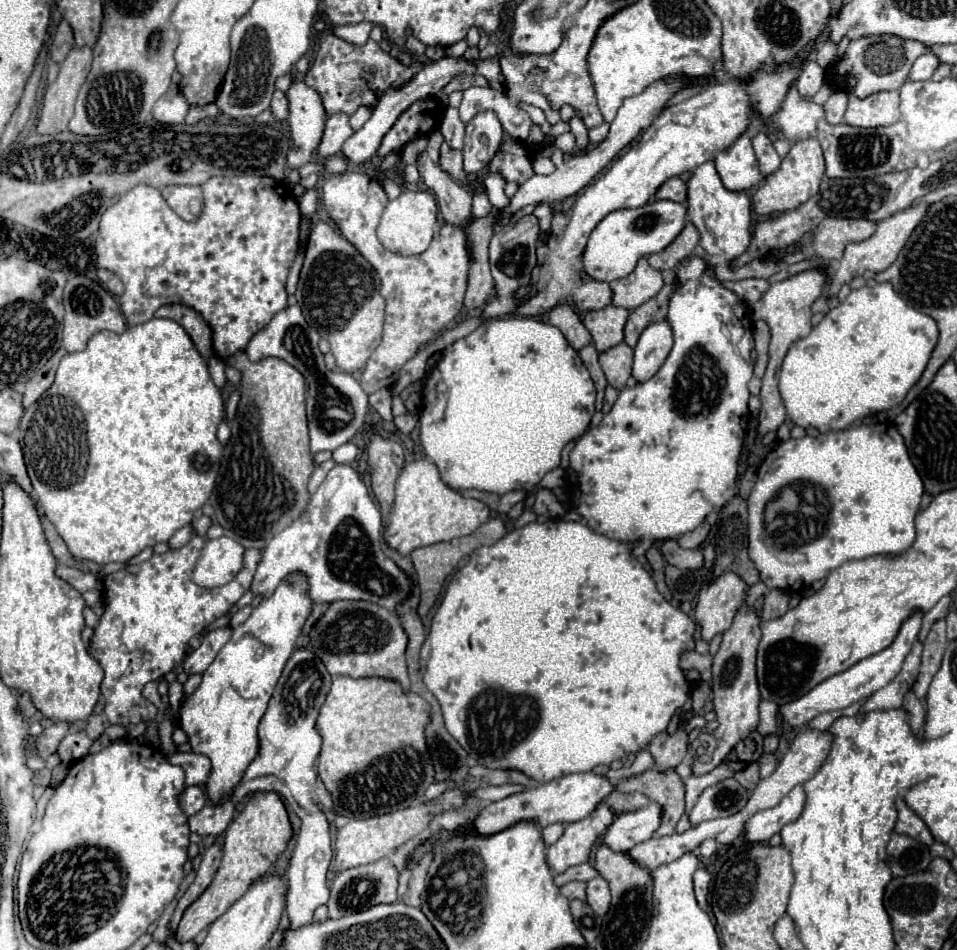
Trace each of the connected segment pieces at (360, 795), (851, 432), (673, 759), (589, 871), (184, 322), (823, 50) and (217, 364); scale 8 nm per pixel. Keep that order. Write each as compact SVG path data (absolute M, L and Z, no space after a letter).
M334 678L316 724L324 740L318 776L334 798L340 816L370 818L420 802L426 788L434 782L432 758L428 758L424 740L428 720L430 704L414 692L404 692L396 680Z
M856 426L820 434L818 438L790 438L760 466L756 486L748 498L748 526L762 542L748 546L750 560L756 564L760 580L768 588L798 590L816 580L824 580L844 562L878 554L898 556L914 542L914 516L920 508L922 494L922 480L908 458L896 426Z
M676 730L676 734L658 734L650 742L648 750L654 756L656 770L666 772L684 760L688 750L688 734L684 730Z
M586 862L586 864L578 864L578 866L568 868L564 874L556 874L556 876L554 876L554 882L556 882L558 886L564 886L566 882L572 882L572 880L588 882L588 880L592 880L592 878L596 878L596 876L598 876L596 868Z
M172 304L172 306L162 306L156 312L156 316L158 318L172 318L174 322L178 322L188 332L188 336L196 344L198 352L204 358L212 358L212 354L214 354L214 350L212 350L212 334L208 330L208 324L202 320L202 316L198 312L194 312L188 306L182 306L182 304Z
M826 40L824 44L820 44L820 46L816 48L814 60L816 60L816 62L822 66L822 68L830 68L830 66L832 66L832 62L836 60L836 52L838 52L836 42Z
M212 358L212 360L208 362L208 368L210 368L210 376L212 376L214 384L222 390L224 384L226 384L226 378L224 378L224 362L218 360L218 358Z

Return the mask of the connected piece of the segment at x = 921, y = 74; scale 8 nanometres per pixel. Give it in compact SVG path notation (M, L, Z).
M928 52L928 54L922 54L916 62L914 62L914 66L912 66L912 70L910 70L910 80L920 80L920 82L924 82L924 80L930 80L932 78L932 74L934 74L934 70L938 68L938 58L932 54L932 52Z

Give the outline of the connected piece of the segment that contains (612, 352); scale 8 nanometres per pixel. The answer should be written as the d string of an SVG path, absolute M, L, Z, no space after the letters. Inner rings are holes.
M620 342L618 346L600 354L600 366L606 374L606 380L616 390L622 390L626 386L626 380L630 378L632 354L634 352L626 342Z

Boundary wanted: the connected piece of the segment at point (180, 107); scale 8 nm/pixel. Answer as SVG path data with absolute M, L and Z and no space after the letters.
M170 88L156 104L152 110L152 116L160 124L182 124L190 106L180 94L178 88Z

